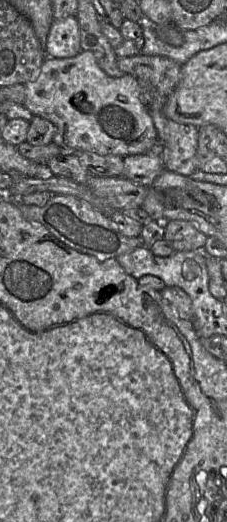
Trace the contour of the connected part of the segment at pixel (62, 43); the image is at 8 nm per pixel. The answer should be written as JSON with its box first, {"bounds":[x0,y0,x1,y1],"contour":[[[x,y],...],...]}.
{"bounds":[46,16,81,58],"contour":[[[76,16],[54,19],[46,42],[49,58],[69,58],[81,51],[80,27]]]}

